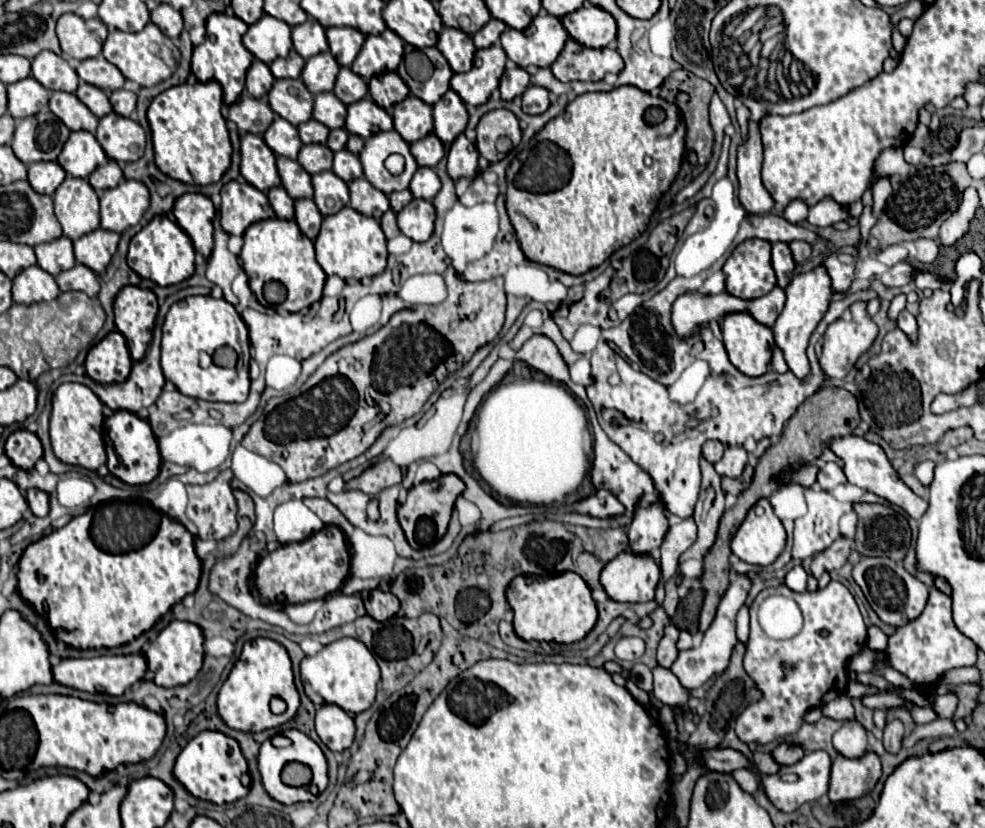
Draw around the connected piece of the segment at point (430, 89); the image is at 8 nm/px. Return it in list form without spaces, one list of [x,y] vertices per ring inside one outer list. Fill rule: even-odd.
[[[423,48],[423,52],[427,54],[427,58],[431,60],[435,72],[427,82],[417,82],[411,76],[401,76],[405,80],[405,84],[409,86],[411,94],[417,96],[419,100],[423,100],[425,104],[433,106],[447,90],[449,90],[449,80],[453,76],[453,70],[449,68],[447,60],[443,58],[443,54],[437,48]]]

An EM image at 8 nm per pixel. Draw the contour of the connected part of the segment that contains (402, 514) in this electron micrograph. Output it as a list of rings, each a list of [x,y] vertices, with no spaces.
[[[443,474],[439,480],[421,482],[409,490],[407,500],[397,510],[397,518],[399,518],[399,524],[401,524],[409,544],[415,550],[429,548],[443,538],[447,524],[449,524],[449,518],[451,518],[451,512],[453,512],[453,504],[463,490],[465,490],[465,484],[455,474]]]

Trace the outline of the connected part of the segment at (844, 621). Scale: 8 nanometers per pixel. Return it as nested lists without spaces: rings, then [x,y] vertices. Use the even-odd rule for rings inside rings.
[[[833,580],[823,590],[815,590],[811,594],[793,592],[787,588],[787,584],[765,588],[759,592],[749,612],[751,634],[745,652],[745,670],[763,692],[763,698],[747,706],[737,716],[735,734],[747,744],[755,742],[765,746],[777,738],[795,734],[801,728],[803,716],[809,708],[821,708],[825,702],[841,696],[847,690],[847,662],[865,648],[867,626],[851,592],[841,582]],[[771,594],[783,594],[799,604],[805,624],[797,636],[789,640],[773,640],[761,630],[757,622],[757,608]]]

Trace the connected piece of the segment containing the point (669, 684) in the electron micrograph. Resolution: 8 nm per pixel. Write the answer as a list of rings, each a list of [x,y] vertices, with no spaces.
[[[653,668],[653,694],[661,704],[687,708],[689,690],[681,686],[677,676],[665,668]]]

